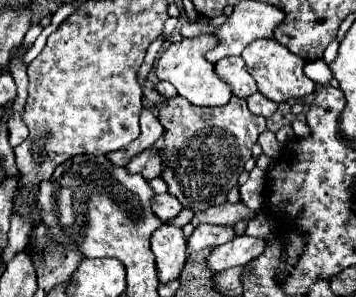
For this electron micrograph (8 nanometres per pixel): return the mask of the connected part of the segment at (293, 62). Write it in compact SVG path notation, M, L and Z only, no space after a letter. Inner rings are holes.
M276 39L252 41L242 51L242 59L246 63L248 73L254 75L254 79L258 83L258 91L262 91L262 95L266 95L268 99L272 99L276 103L282 103L282 101L288 101L288 99L302 99L316 89L314 81L304 75L304 61L298 55L290 53Z

